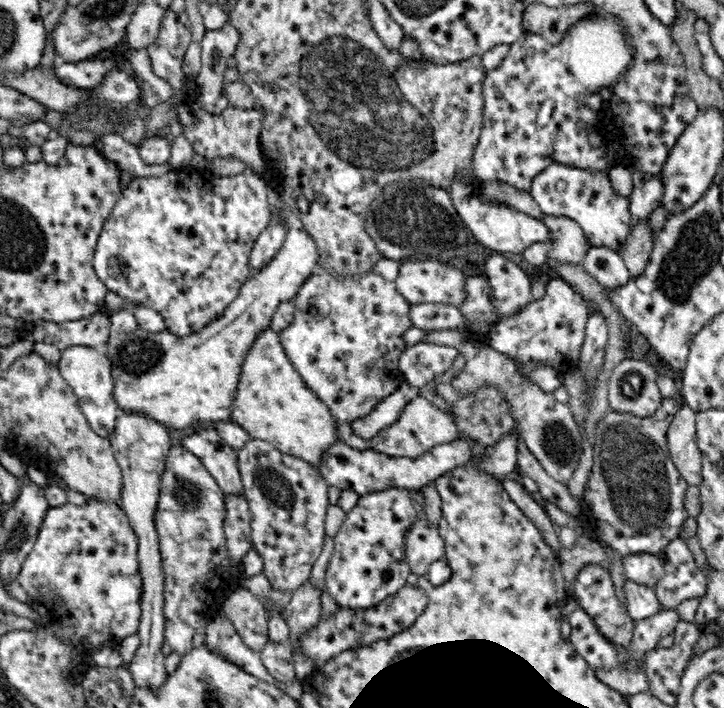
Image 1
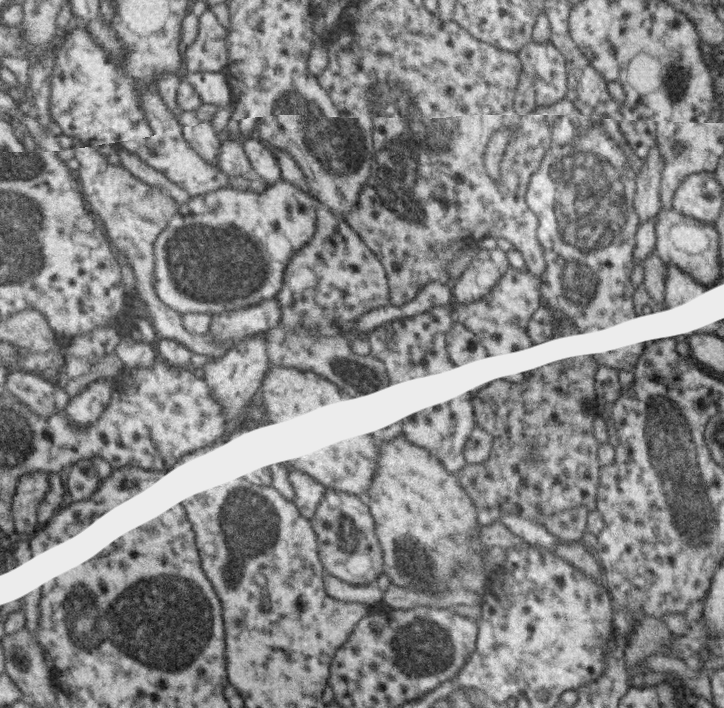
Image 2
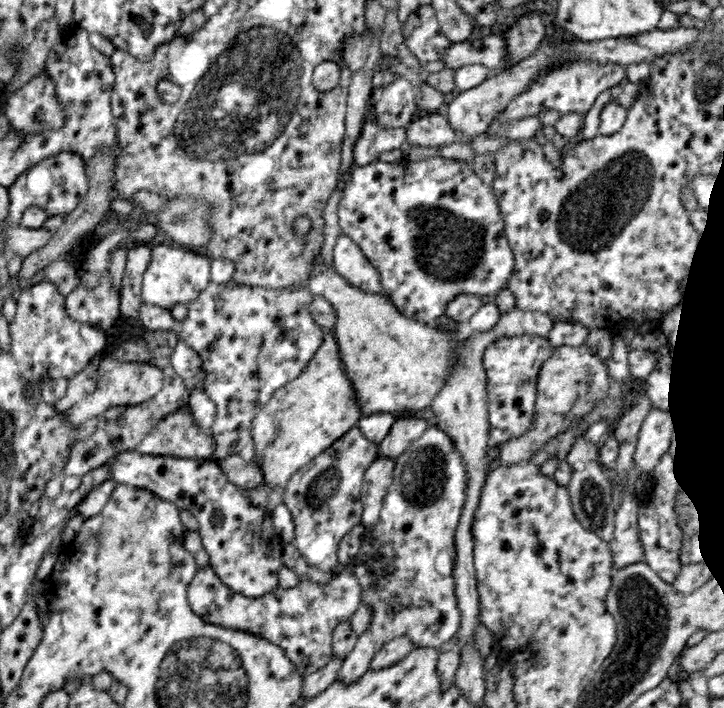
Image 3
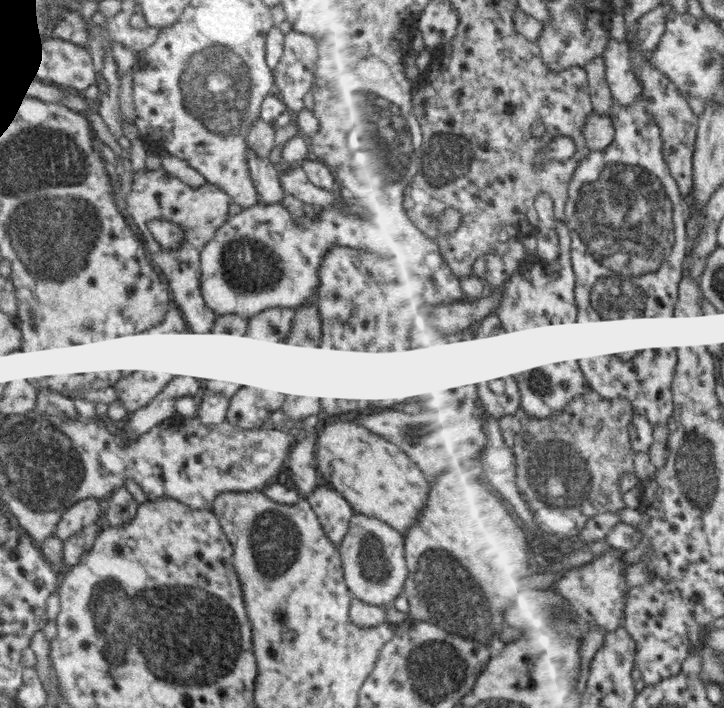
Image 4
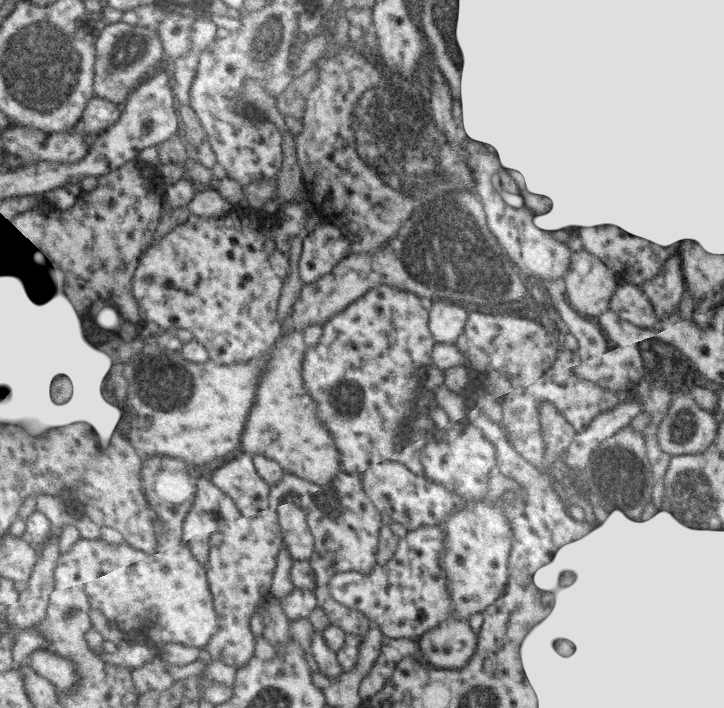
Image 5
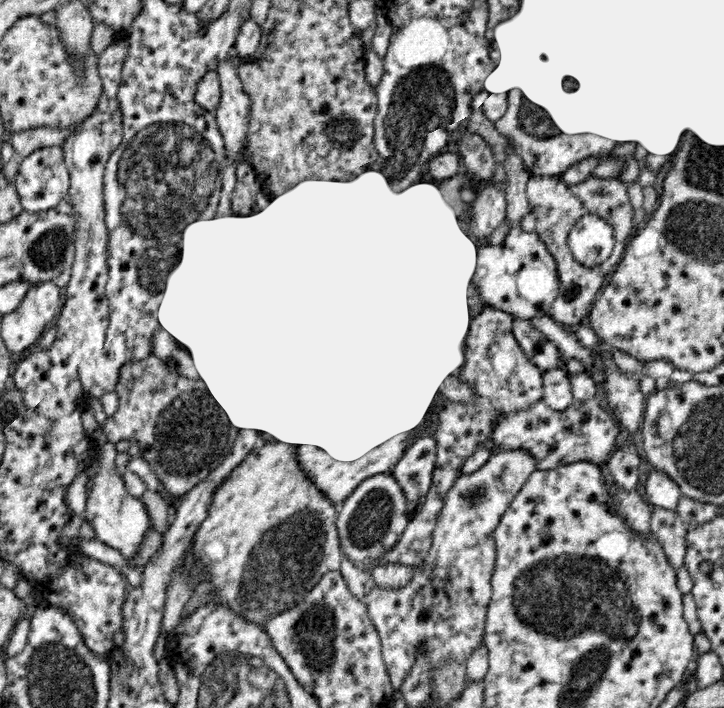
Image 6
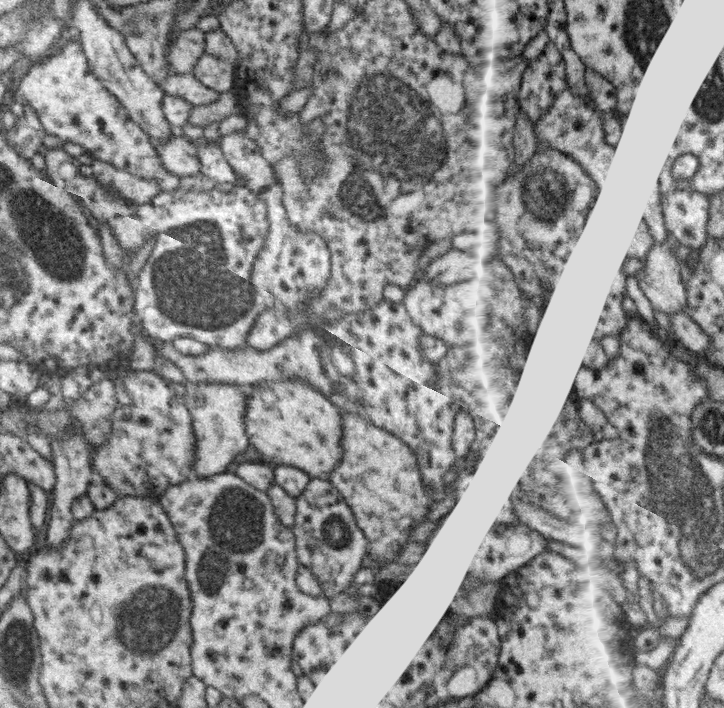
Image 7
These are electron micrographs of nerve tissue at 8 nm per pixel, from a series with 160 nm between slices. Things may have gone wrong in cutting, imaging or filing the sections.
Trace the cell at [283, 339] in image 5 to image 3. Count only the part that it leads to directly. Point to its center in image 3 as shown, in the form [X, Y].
[302, 418]

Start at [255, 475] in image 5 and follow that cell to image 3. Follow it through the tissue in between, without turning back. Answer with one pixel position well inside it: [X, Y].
[402, 432]

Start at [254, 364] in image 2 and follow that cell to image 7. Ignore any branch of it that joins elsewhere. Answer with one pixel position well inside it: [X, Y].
[220, 411]

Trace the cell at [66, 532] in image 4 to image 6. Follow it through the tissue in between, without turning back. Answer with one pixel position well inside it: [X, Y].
[662, 493]

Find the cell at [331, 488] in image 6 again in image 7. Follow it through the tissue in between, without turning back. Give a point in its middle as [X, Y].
[299, 425]

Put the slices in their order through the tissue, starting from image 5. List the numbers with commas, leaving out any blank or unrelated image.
5, 1, 3, 7, 2, 4, 6

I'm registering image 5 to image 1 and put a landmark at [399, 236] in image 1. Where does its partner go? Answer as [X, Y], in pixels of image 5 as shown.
[436, 275]

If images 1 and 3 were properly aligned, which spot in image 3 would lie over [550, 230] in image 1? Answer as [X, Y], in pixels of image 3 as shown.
[55, 227]

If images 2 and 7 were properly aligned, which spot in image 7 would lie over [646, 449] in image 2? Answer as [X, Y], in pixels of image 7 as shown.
[639, 446]

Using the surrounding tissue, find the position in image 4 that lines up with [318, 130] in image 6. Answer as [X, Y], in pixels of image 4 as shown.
[471, 156]

